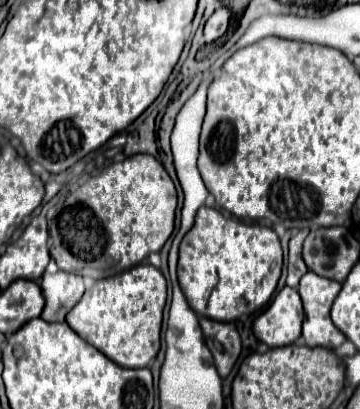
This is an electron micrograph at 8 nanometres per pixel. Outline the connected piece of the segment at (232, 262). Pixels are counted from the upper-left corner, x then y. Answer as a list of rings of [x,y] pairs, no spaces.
[[[202,206],[196,214],[194,226],[180,242],[180,288],[192,310],[212,320],[232,322],[242,314],[264,308],[276,290],[280,272],[282,248],[276,232],[268,226],[226,218],[216,208]]]

